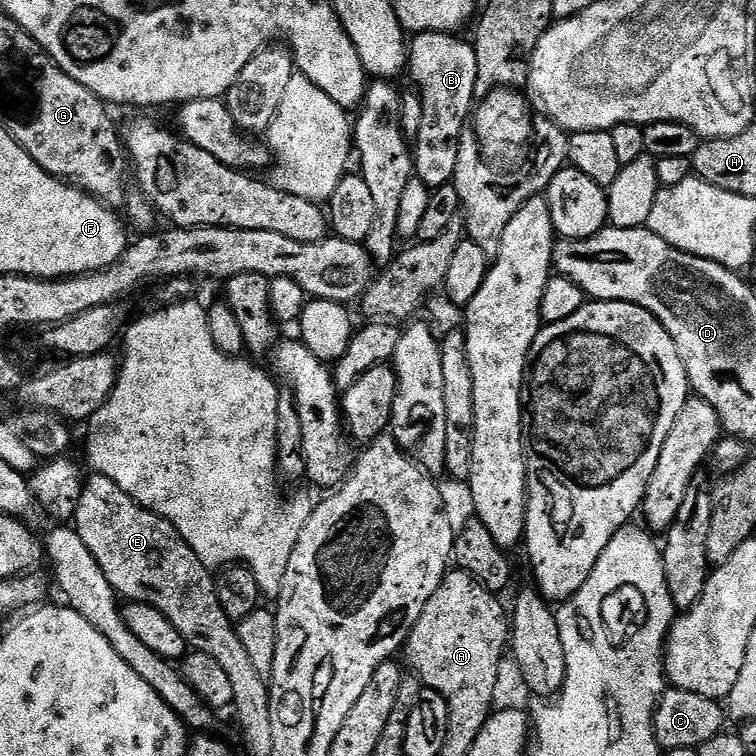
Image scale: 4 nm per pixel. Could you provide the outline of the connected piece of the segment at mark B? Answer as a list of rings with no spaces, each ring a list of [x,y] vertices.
[[[418,32],[411,37],[410,43],[406,48],[406,72],[407,75],[412,75],[412,80],[415,91],[422,98],[422,130],[418,130],[416,139],[414,141],[414,151],[412,154],[412,166],[414,169],[415,179],[421,180],[428,188],[441,188],[444,184],[453,183],[455,178],[455,167],[462,161],[462,154],[460,154],[460,135],[464,132],[464,127],[468,128],[470,124],[470,117],[474,112],[474,105],[477,103],[478,97],[476,95],[476,83],[478,82],[478,58],[476,57],[476,49],[471,43],[468,44],[464,40],[459,40],[459,35],[450,32]]]

